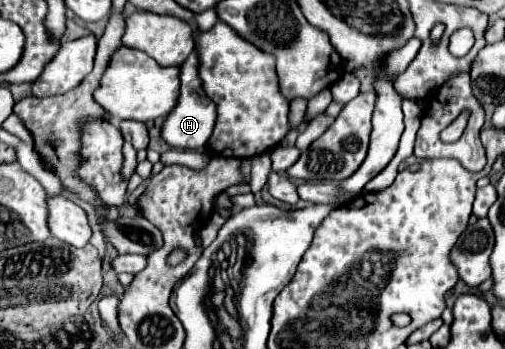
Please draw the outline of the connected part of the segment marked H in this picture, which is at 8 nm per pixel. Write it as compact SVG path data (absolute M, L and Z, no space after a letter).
M195 50L181 66L179 102L173 108L173 112L165 118L161 136L173 148L191 148L191 150L203 148L207 144L207 140L211 138L211 134L213 134L215 120L217 120L217 106L211 102L211 98L203 90L203 82L201 82L199 74L197 74L197 50Z

